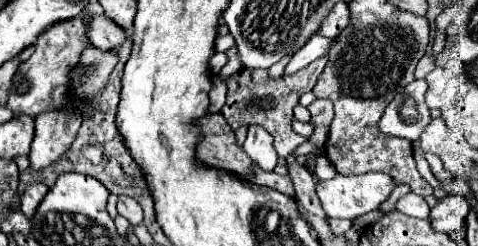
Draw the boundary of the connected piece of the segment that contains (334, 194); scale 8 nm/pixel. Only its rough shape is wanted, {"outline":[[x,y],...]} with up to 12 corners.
{"outline":[[386,173],[320,181],[326,215],[354,221],[388,199]]}

